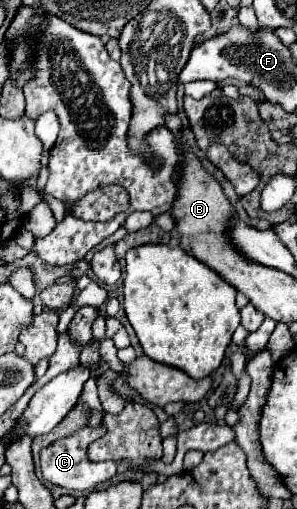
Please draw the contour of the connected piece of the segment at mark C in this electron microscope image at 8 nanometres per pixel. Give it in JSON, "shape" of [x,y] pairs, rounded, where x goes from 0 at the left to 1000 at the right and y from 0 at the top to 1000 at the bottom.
{"shape":[[[283,835],[249,855],[222,859],[222,862],[202,862],[202,866],[182,866],[155,882],[141,882],[141,890],[135,890],[135,917],[141,917],[148,941],[182,949],[182,953],[242,961],[242,965],[283,965],[283,961],[316,961],[323,949],[343,949],[343,945],[364,945],[370,937],[384,937],[391,933],[391,914],[384,910],[377,914],[370,910],[316,910],[316,906],[303,906],[290,898],[296,874],[310,866],[323,866],[330,859],[343,859],[350,847],[357,847],[350,835],[337,835],[337,839]]]}

